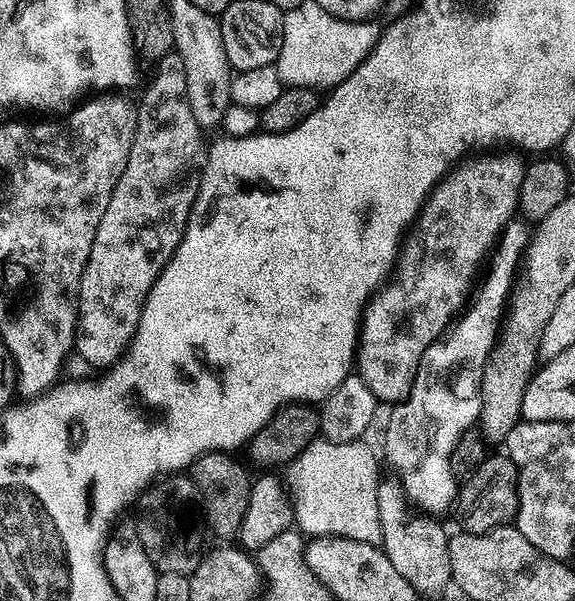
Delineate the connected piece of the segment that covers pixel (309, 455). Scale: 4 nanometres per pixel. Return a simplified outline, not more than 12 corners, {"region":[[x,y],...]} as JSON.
{"region":[[319,437],[288,464],[303,536],[381,548],[378,459]]}

